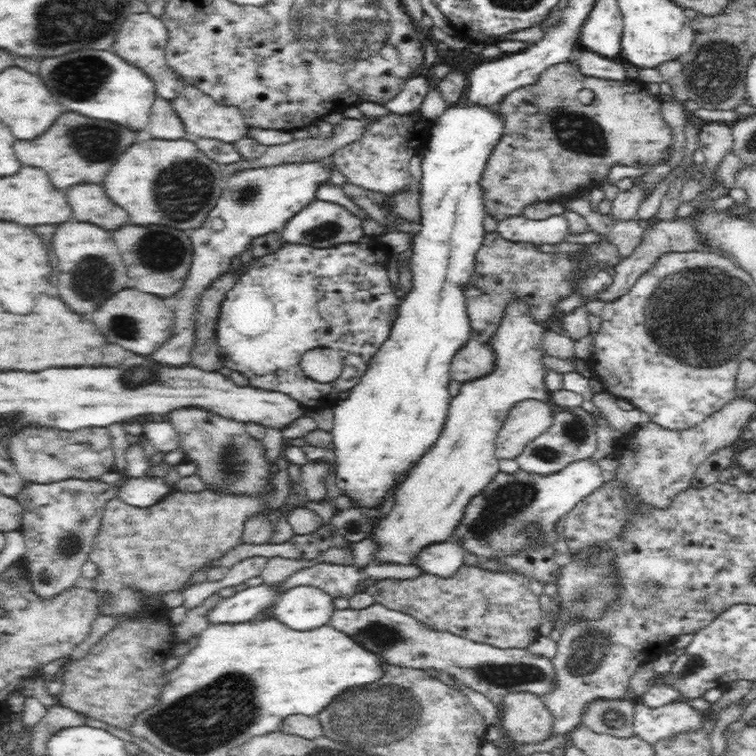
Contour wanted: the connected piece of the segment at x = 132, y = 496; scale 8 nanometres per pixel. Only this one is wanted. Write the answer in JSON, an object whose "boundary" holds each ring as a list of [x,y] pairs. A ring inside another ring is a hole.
{"boundary":[[[123,478],[117,488],[119,499],[125,504],[137,508],[148,508],[159,504],[166,496],[173,494],[172,490],[159,481],[145,478]]]}

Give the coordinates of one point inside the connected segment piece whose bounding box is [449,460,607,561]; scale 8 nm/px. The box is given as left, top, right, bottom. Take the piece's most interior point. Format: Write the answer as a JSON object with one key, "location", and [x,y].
{"location":[513,514]}

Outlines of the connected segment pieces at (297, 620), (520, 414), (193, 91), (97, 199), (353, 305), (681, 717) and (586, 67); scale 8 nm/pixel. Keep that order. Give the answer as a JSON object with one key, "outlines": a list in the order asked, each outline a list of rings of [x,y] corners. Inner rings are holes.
{"outlines":[[[[296,587],[280,594],[272,607],[274,619],[306,632],[326,626],[335,611],[332,597],[314,587]]],[[[526,400],[514,405],[495,441],[498,459],[515,459],[530,440],[541,436],[554,423],[551,403]]],[[[187,85],[176,100],[171,101],[174,112],[182,121],[184,133],[190,140],[216,140],[234,144],[248,136],[249,126],[246,124],[244,113],[236,107],[224,107],[214,102],[210,96],[200,89]]],[[[76,184],[66,192],[68,206],[72,208],[72,216],[78,222],[90,222],[104,226],[106,230],[116,230],[116,226],[124,226],[128,216],[110,202],[104,188],[98,184]]],[[[372,242],[337,244],[328,248],[313,246],[286,246],[257,261],[247,261],[234,286],[222,302],[217,328],[218,357],[221,365],[242,372],[253,388],[270,392],[284,392],[305,409],[323,409],[338,403],[340,392],[356,388],[368,362],[384,344],[390,334],[392,320],[399,298],[394,295],[387,273],[389,255],[377,249]],[[315,348],[331,348],[338,351],[343,361],[343,372],[333,382],[315,382],[306,377],[300,368],[304,352]]],[[[635,701],[630,732],[633,736],[654,744],[678,732],[698,728],[704,716],[686,701],[668,703],[659,707],[650,707],[640,701]]],[[[583,49],[576,54],[575,58],[586,76],[618,81],[624,81],[628,76],[626,73],[628,64],[619,57],[606,57]]]]}

